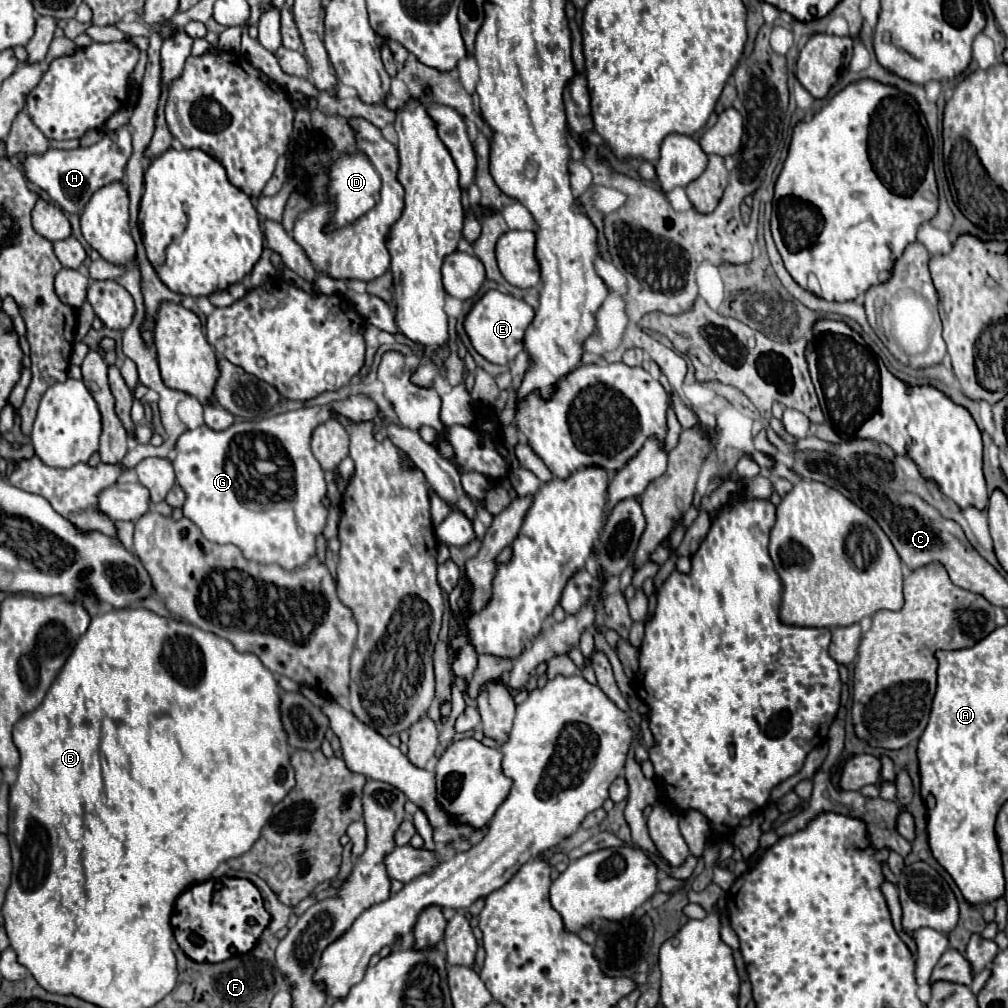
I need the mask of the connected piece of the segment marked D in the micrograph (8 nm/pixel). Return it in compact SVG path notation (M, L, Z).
M361 153L341 155L331 167L331 183L329 183L329 191L327 191L327 197L337 201L337 211L335 211L331 229L349 225L357 217L365 215L377 203L379 189L381 189L381 179L365 155L361 155Z

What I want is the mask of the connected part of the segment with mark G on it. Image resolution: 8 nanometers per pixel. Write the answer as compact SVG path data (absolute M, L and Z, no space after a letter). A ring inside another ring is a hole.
M351 395L345 401L335 401L323 407L303 407L297 411L265 417L261 421L235 421L225 431L213 431L207 425L195 431L185 431L175 443L177 455L173 459L177 483L185 491L183 515L201 529L205 539L219 545L231 543L239 547L243 557L249 561L257 561L261 565L277 563L285 571L295 571L303 567L315 555L315 541L323 533L329 515L323 505L323 499L327 497L325 473L311 451L311 433L317 425L325 423L331 417L331 409L353 421L377 419L379 415L377 403L371 401L367 395ZM257 437L263 439L269 447L269 463L273 463L273 469L277 471L259 471L261 465L257 463L261 461L253 451L253 439Z

